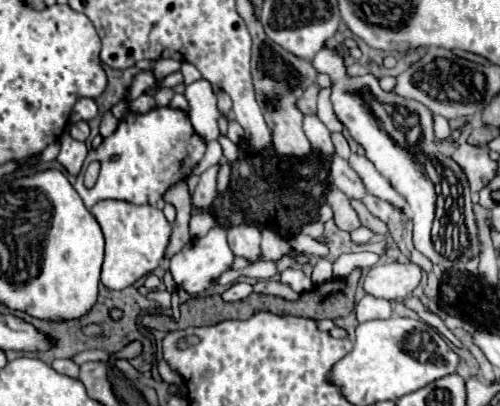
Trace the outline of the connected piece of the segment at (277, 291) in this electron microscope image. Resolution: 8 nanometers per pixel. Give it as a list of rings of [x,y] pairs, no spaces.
[[[266,280],[266,282],[256,282],[254,284],[254,292],[262,292],[262,294],[274,294],[274,296],[280,296],[284,300],[296,300],[298,294],[288,286],[288,284],[282,284],[278,280]]]

